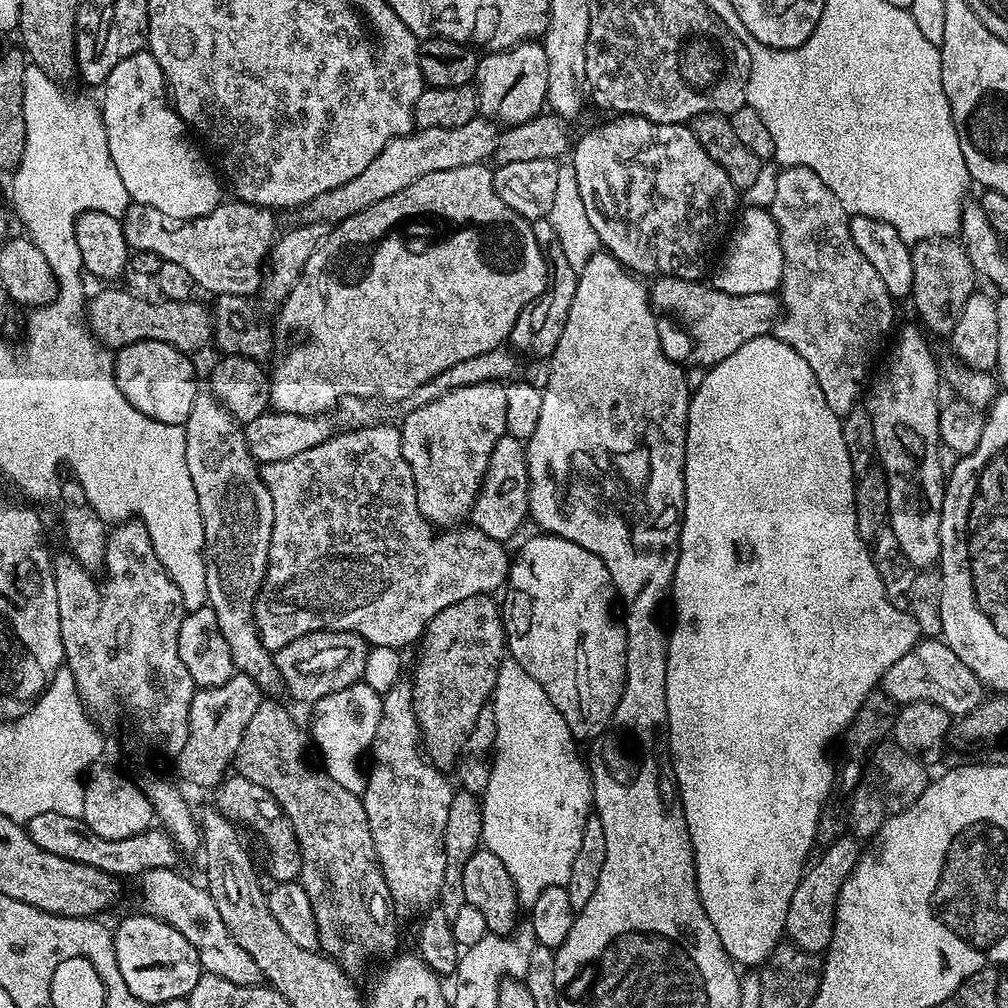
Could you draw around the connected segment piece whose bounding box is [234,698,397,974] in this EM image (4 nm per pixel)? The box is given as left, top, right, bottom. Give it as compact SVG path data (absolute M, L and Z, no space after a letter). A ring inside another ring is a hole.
M264 698L242 734L242 742L236 751L234 772L242 778L250 778L250 782L258 782L258 786L268 791L288 816L302 850L299 881L306 890L306 898L310 898L314 922L318 922L319 951L340 965L345 972L357 974L367 966L368 960L375 956L388 958L397 951L397 913L386 886L386 878L380 869L378 854L374 850L374 838L370 834L370 822L366 822L363 799L343 786L338 786L338 782L334 782L334 778L330 778L317 765L316 769L308 761L308 748L310 752L309 733L300 729L299 722L278 701Z

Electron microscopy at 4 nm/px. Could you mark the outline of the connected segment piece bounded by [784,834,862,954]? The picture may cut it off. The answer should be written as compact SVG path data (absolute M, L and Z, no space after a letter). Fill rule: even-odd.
M841 835L840 839L832 841L823 849L820 857L815 857L814 863L805 871L804 876L798 882L798 890L790 898L790 910L786 914L786 926L784 936L791 943L798 945L802 950L823 954L828 950L828 944L832 940L834 930L834 918L836 917L836 903L842 882L854 870L862 851L861 845L851 835Z

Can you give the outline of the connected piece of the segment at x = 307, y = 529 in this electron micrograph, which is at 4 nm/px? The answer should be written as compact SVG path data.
M388 424L372 427L338 432L326 442L310 446L310 450L294 454L294 458L286 458L286 462L270 462L260 468L260 477L266 482L266 490L270 490L270 502L274 502L274 530L270 538L268 569L260 593L254 601L254 619L260 641L273 654L286 646L286 642L294 642L294 638L302 638L311 632L353 632L368 641L369 645L404 650L407 649L407 644L415 645L423 637L424 629L428 627L434 614L446 610L446 606L454 606L454 602L462 602L462 598L496 594L505 587L510 567L510 552L504 549L507 547L471 526L456 526L451 530L441 531L444 532L441 536L435 536L432 533L433 525L418 510L418 494L414 478L410 474L410 466L402 454L399 427L391 428Z

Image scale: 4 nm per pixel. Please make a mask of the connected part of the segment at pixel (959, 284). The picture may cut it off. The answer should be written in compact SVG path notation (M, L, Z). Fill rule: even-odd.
M959 239L919 240L917 244L911 245L911 249L914 282L910 303L920 315L919 323L929 333L932 331L950 334L958 322L958 314L962 314L966 298L970 298L977 291L978 273Z

